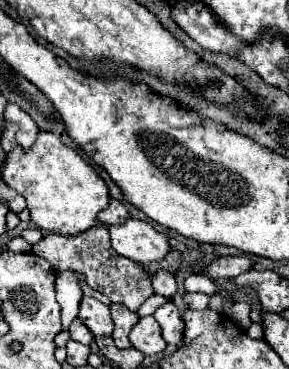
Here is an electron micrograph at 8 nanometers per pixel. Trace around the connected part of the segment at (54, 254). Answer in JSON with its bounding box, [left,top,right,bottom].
[34,225,154,311]

